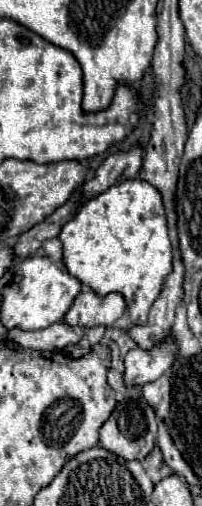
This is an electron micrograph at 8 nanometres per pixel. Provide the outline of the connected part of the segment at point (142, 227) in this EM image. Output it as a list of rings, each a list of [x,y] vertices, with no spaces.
[[[134,178],[110,186],[106,192],[86,200],[78,214],[64,224],[58,238],[64,246],[64,264],[74,278],[90,286],[98,296],[106,296],[110,292],[122,294],[126,300],[126,314],[130,316],[132,324],[144,326],[144,322],[148,322],[148,310],[160,296],[164,278],[172,272],[172,242],[166,226],[166,214],[160,192],[152,184]]]

